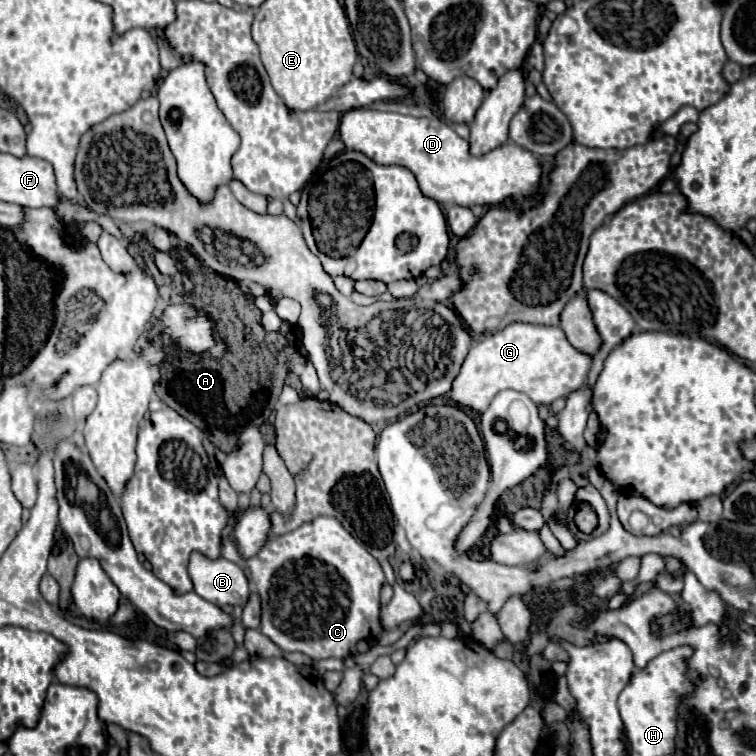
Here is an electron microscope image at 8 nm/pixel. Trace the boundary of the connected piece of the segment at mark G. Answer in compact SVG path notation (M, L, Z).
M514 322L496 334L484 336L476 342L464 368L452 384L450 398L474 412L484 412L492 398L502 390L516 390L528 394L536 404L550 406L556 398L582 390L588 380L592 356L576 350L560 326L540 326Z

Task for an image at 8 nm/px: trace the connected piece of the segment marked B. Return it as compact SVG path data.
M198 552L192 554L188 572L194 582L194 592L216 606L246 606L250 586L244 570L226 558L208 560Z

